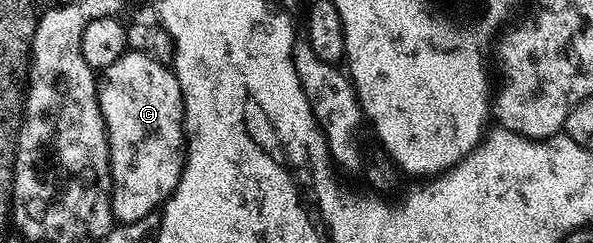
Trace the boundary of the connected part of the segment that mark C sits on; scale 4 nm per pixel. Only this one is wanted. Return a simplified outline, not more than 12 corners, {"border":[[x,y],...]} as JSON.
{"border":[[127,50],[101,72],[110,208],[155,214],[182,176],[167,64]]}

